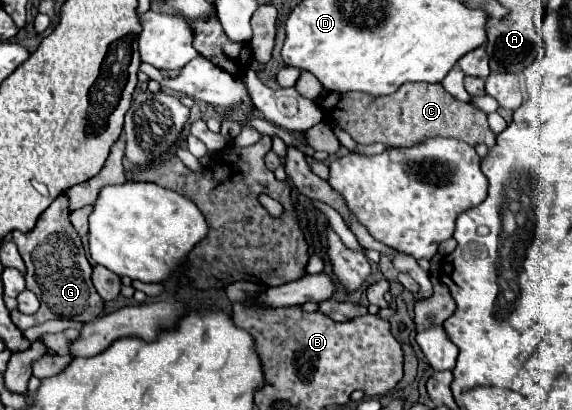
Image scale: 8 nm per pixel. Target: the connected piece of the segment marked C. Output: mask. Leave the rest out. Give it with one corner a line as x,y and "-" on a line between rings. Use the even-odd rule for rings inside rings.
406,84
402,90
388,94
386,98
374,98
372,94
336,94
330,92
322,100
322,112
328,122
336,120
358,144
386,144
386,146
414,146
424,138
446,136
464,140
470,146
486,144
494,146
496,134
490,130
486,112
472,102
460,102
446,94
442,84

